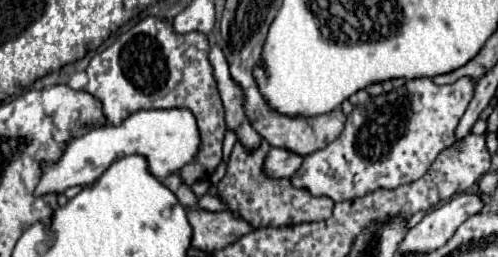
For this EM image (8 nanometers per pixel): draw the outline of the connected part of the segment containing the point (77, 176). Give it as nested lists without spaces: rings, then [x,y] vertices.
[[[185,108],[171,110],[137,110],[127,116],[119,126],[101,126],[87,132],[81,138],[73,138],[67,142],[63,154],[51,162],[43,164],[41,180],[35,188],[33,196],[45,194],[63,194],[71,186],[87,186],[97,180],[119,158],[129,154],[139,154],[147,158],[149,172],[163,180],[165,176],[179,172],[181,166],[189,164],[199,148],[199,130],[195,124],[195,116]]]

